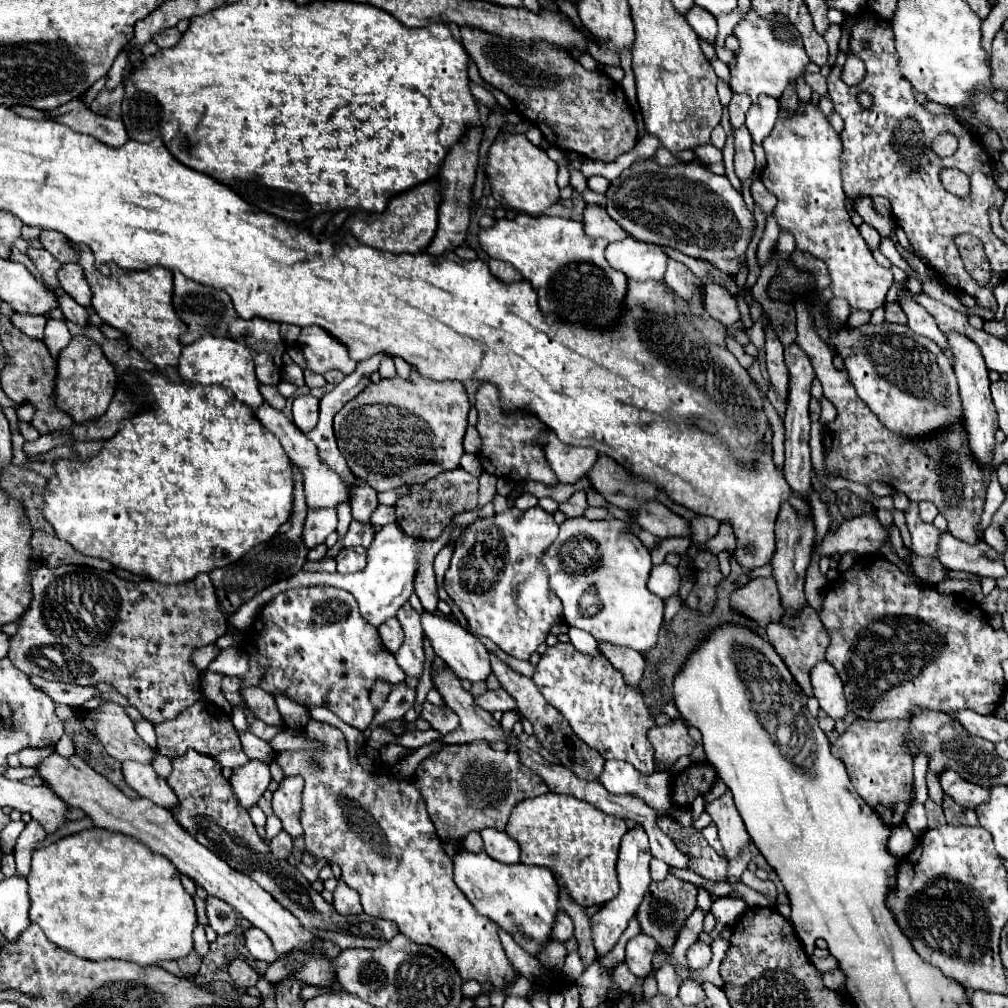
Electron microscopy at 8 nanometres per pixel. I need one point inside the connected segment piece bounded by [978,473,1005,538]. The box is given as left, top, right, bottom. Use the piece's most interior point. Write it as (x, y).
(995, 495)

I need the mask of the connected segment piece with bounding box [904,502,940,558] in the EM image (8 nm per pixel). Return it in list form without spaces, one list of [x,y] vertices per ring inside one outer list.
[[[910,502],[910,506],[904,510],[908,530],[912,534],[914,554],[936,558],[936,544],[940,540],[940,532],[934,528],[934,524],[926,524],[918,514],[918,504]]]

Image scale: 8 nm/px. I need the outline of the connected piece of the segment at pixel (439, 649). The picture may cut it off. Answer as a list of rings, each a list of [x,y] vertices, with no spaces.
[[[422,612],[420,620],[422,620],[424,634],[430,638],[436,656],[440,656],[460,678],[466,678],[470,682],[482,682],[490,676],[490,672],[492,672],[490,670],[490,654],[488,654],[486,646],[476,636],[466,632],[456,620],[440,618],[430,612]]]

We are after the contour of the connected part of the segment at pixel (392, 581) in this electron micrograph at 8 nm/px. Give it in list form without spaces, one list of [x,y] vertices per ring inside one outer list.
[[[386,524],[374,538],[372,546],[368,548],[368,566],[358,572],[358,574],[328,574],[328,572],[298,572],[296,576],[278,582],[276,586],[268,586],[262,592],[258,592],[252,600],[248,600],[242,608],[238,608],[232,614],[232,624],[238,630],[246,630],[252,620],[258,616],[260,608],[264,604],[268,604],[276,594],[290,590],[290,588],[298,588],[298,586],[314,586],[314,584],[328,584],[328,586],[336,586],[342,590],[348,590],[358,606],[360,606],[360,614],[362,618],[378,628],[386,618],[396,616],[398,608],[410,598],[410,594],[414,592],[414,574],[416,574],[416,548],[418,548],[418,538],[408,536],[406,532],[400,530],[398,524]]]

